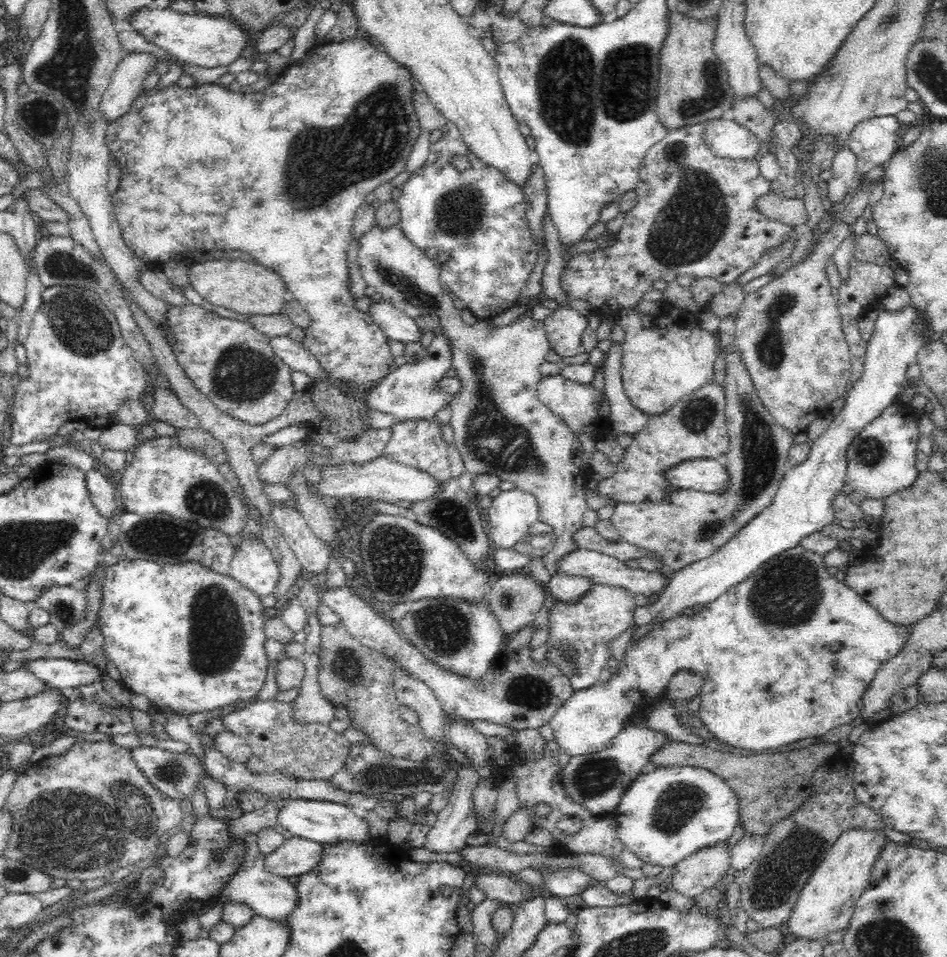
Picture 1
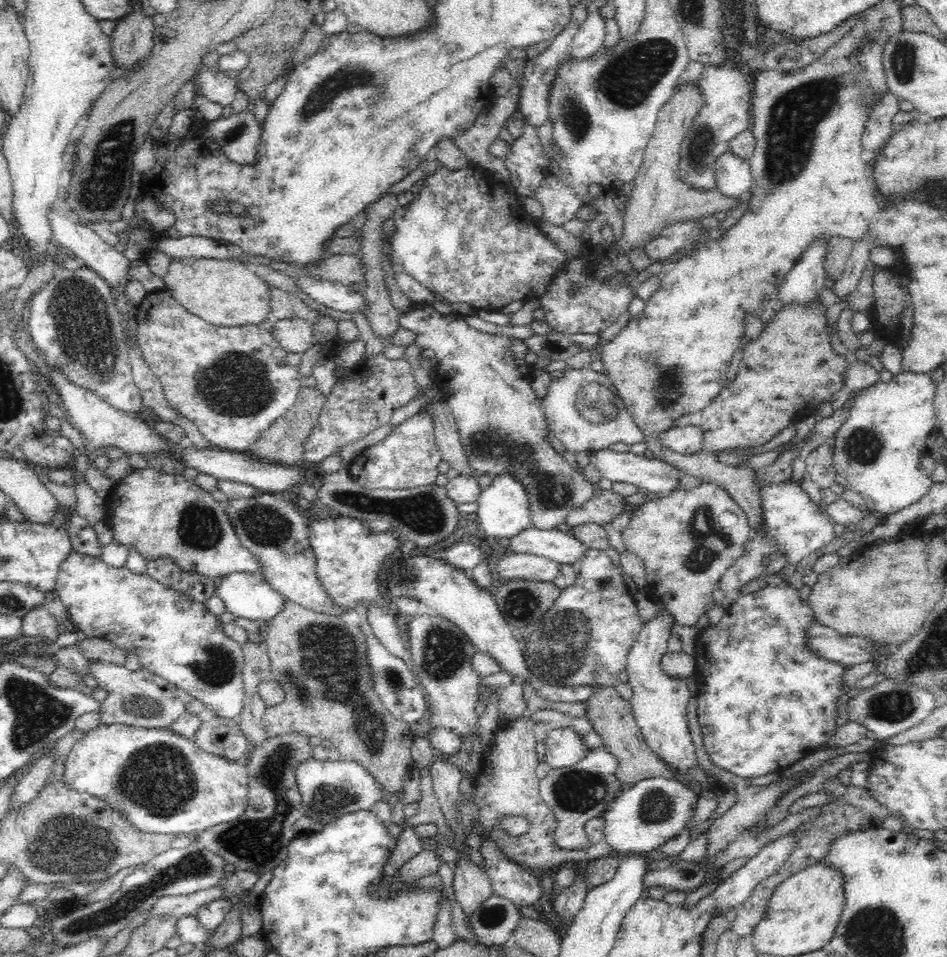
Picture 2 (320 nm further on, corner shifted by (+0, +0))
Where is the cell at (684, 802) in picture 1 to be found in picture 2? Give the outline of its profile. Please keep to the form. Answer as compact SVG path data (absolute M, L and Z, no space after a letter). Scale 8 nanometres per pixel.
M662 777L645 778L631 786L622 788L619 795L603 812L605 835L618 855L632 851L645 853L659 848L670 838L680 834L692 818L698 794L676 779Z

